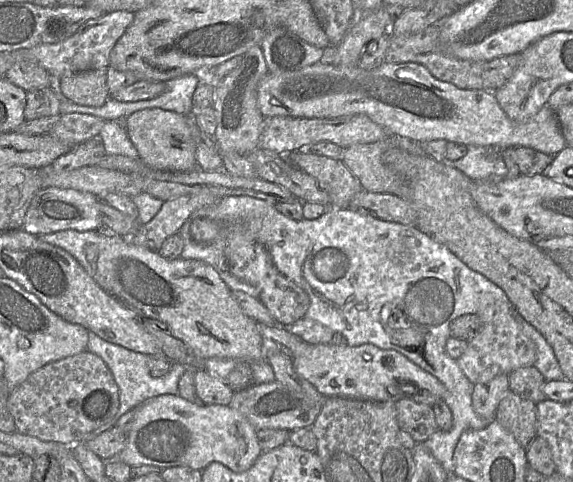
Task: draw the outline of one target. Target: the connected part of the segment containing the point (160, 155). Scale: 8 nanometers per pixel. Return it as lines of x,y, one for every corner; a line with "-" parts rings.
148,108
133,112
123,123
128,137
138,150
140,160
150,169
185,172
197,168
192,122
186,115
161,108

